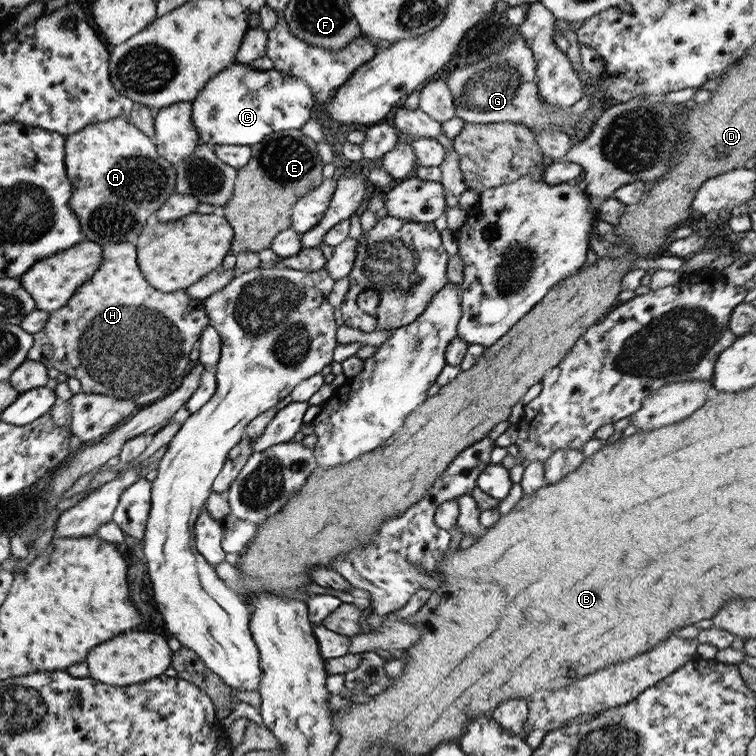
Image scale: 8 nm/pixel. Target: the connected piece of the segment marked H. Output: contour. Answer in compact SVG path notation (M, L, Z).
M110 243L103 248L102 266L75 290L62 308L48 313L42 330L31 334L33 345L29 348L28 359L78 378L82 393L130 399L138 405L149 404L172 394L180 378L194 364L188 355L201 332L209 325L203 299L192 298L185 290L160 292L152 288L138 268L135 243Z

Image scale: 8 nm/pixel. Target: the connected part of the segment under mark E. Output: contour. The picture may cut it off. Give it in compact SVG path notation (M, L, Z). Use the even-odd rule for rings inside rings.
M300 129L290 131L274 132L266 136L265 140L252 144L252 158L244 167L237 169L238 178L234 182L234 194L232 198L219 209L219 213L226 217L234 231L230 255L237 255L242 251L260 253L270 249L274 237L283 230L291 227L290 215L293 206L301 200L308 192L314 191L322 184L324 163L316 149L316 142L302 133Z

